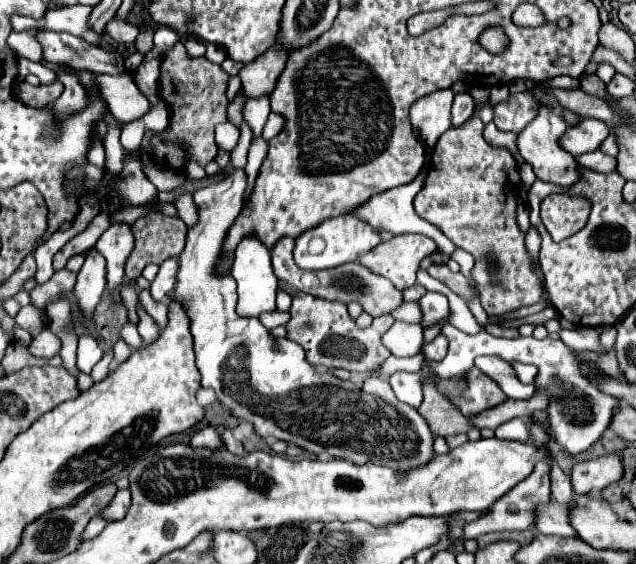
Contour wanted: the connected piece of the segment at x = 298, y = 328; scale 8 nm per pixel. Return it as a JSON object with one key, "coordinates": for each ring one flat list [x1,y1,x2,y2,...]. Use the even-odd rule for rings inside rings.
{"coordinates":[[291,291,291,321,287,323,287,337,299,343,305,349,307,361,319,369,347,369,363,375,373,375,383,361,391,355,389,349,383,347,383,333,395,323,391,315,375,317,367,329,359,329,355,321,349,317,347,307,339,301,323,301,319,297,311,297,309,293]]}

